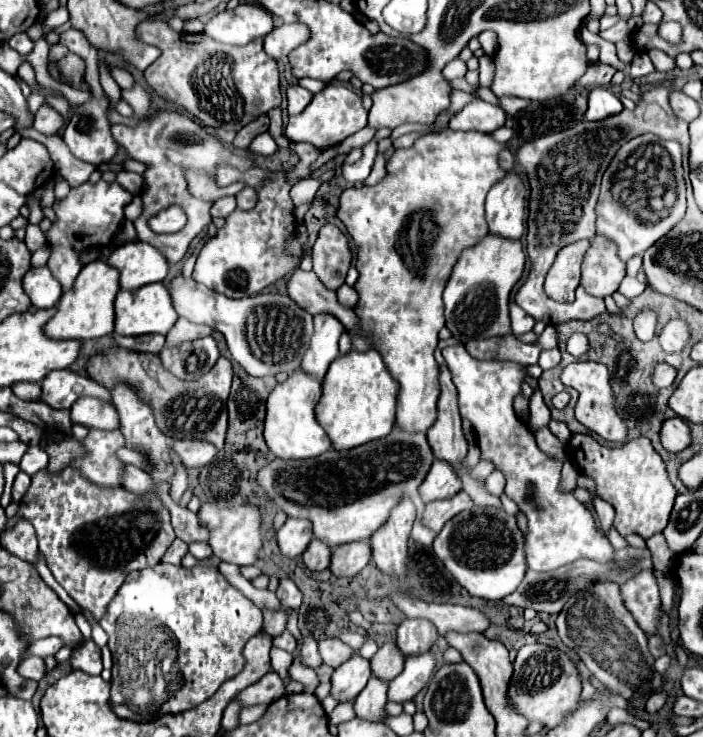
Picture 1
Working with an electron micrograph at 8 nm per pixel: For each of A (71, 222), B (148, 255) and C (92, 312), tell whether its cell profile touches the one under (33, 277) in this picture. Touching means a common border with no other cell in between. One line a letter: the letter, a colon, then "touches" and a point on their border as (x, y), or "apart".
A: touches (54, 278)
B: apart
C: touches (59, 299)

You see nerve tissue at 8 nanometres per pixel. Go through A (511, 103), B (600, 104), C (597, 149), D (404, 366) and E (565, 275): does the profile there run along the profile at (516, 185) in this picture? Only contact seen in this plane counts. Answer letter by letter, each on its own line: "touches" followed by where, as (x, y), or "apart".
A: apart
B: apart
C: touches (526, 210)
D: touches (485, 201)
E: apart

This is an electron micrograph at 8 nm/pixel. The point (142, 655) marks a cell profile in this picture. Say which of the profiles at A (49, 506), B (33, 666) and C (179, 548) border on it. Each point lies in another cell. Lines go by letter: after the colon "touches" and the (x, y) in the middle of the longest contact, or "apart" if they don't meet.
A: touches (122, 584)
B: apart
C: touches (170, 563)

